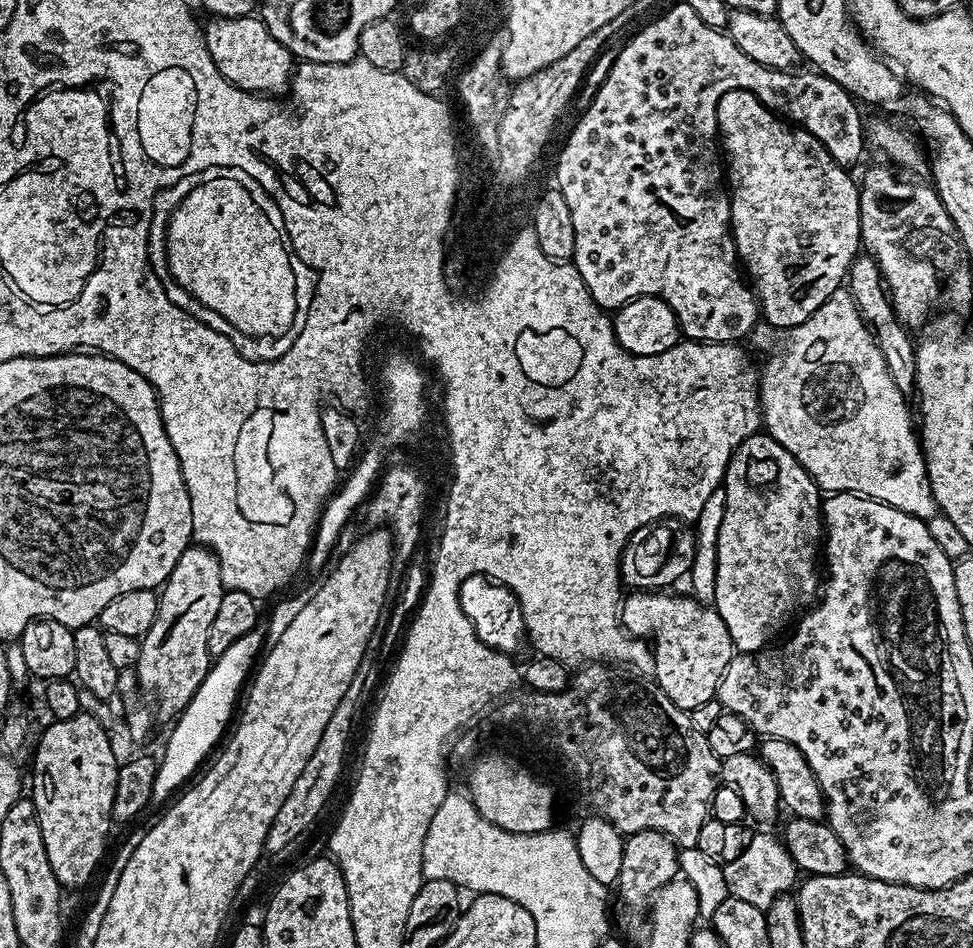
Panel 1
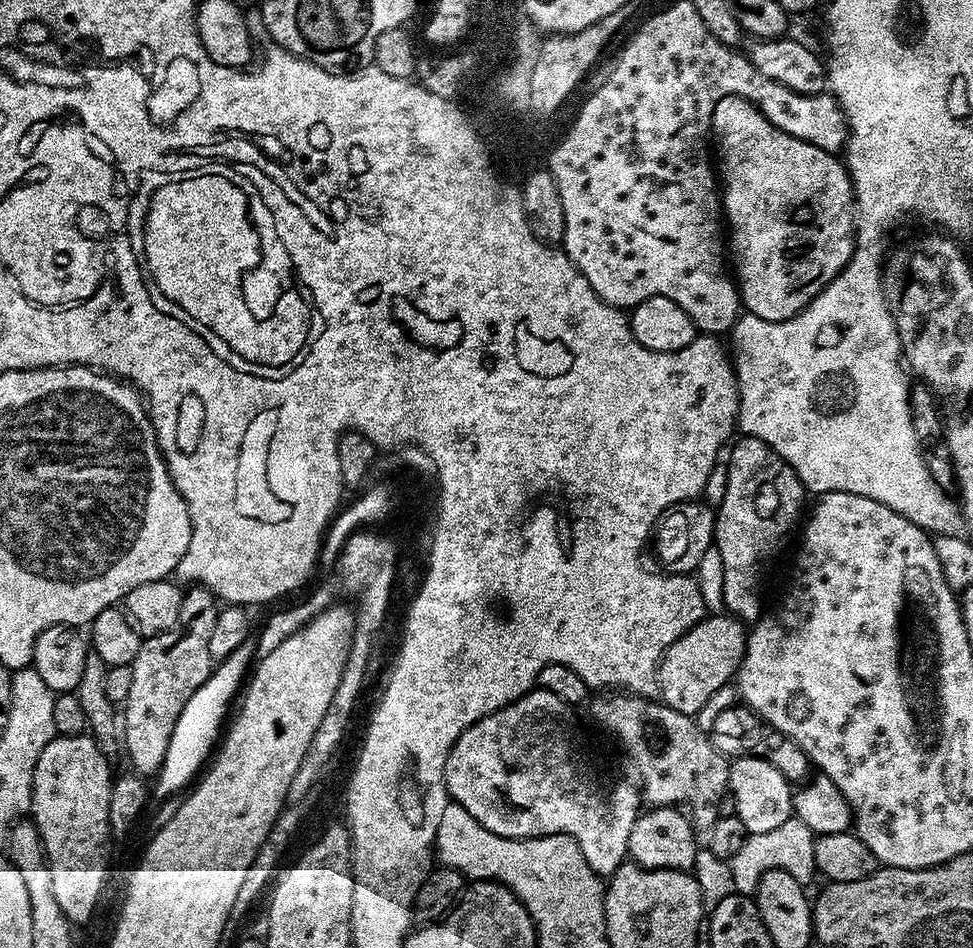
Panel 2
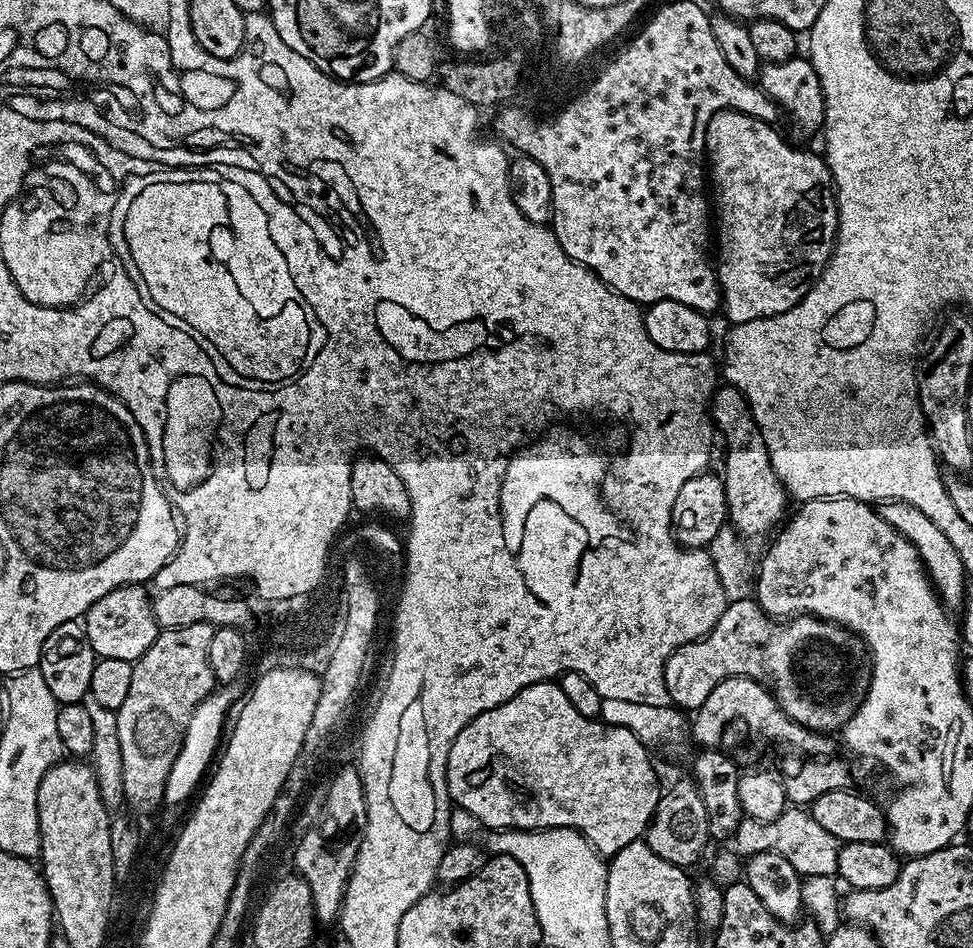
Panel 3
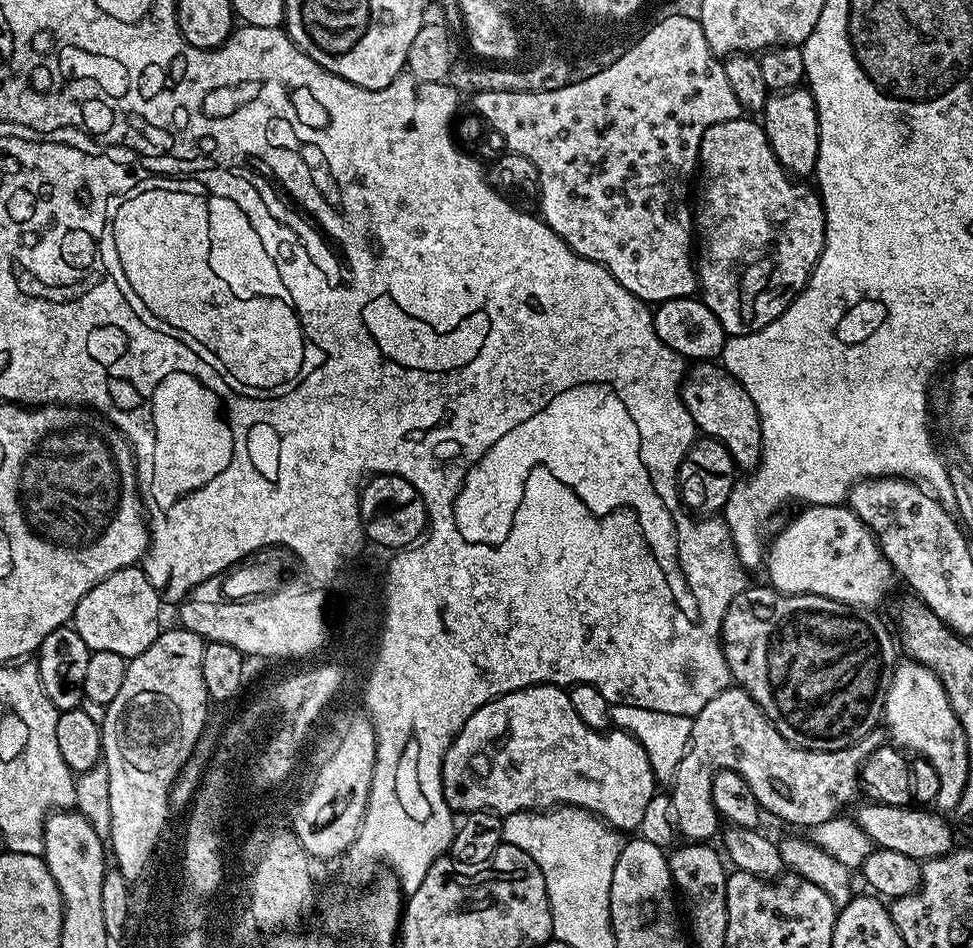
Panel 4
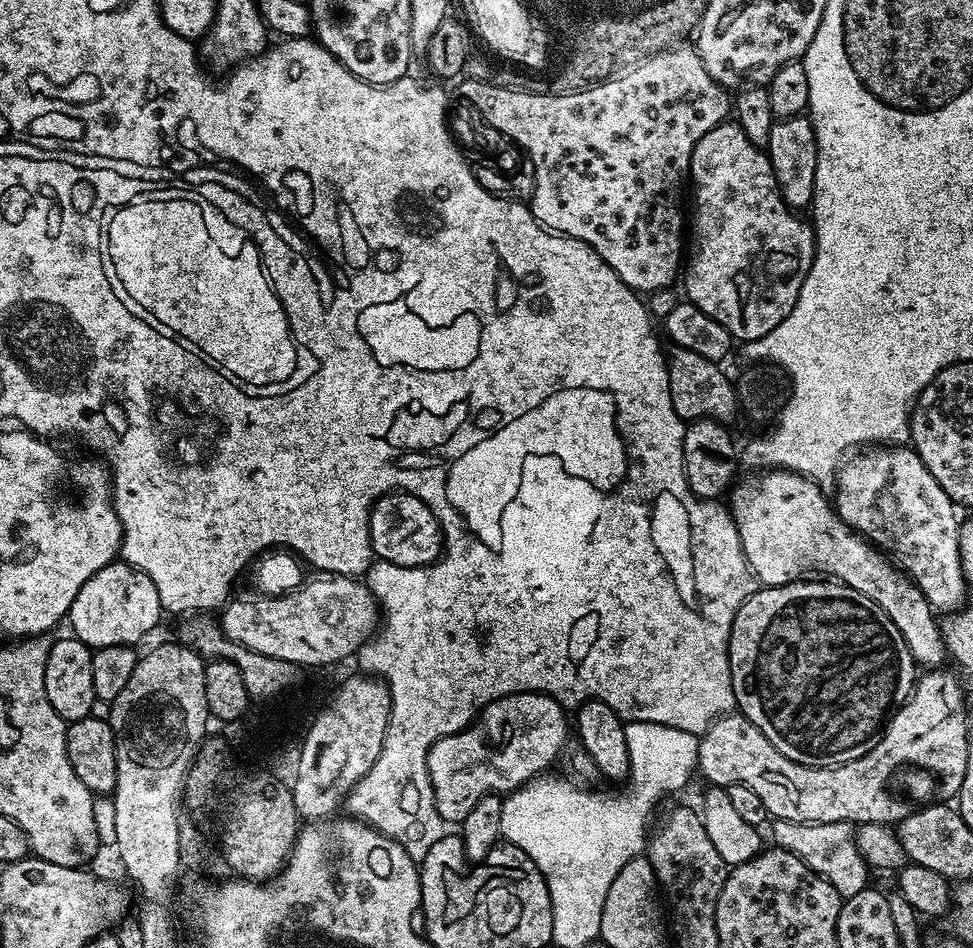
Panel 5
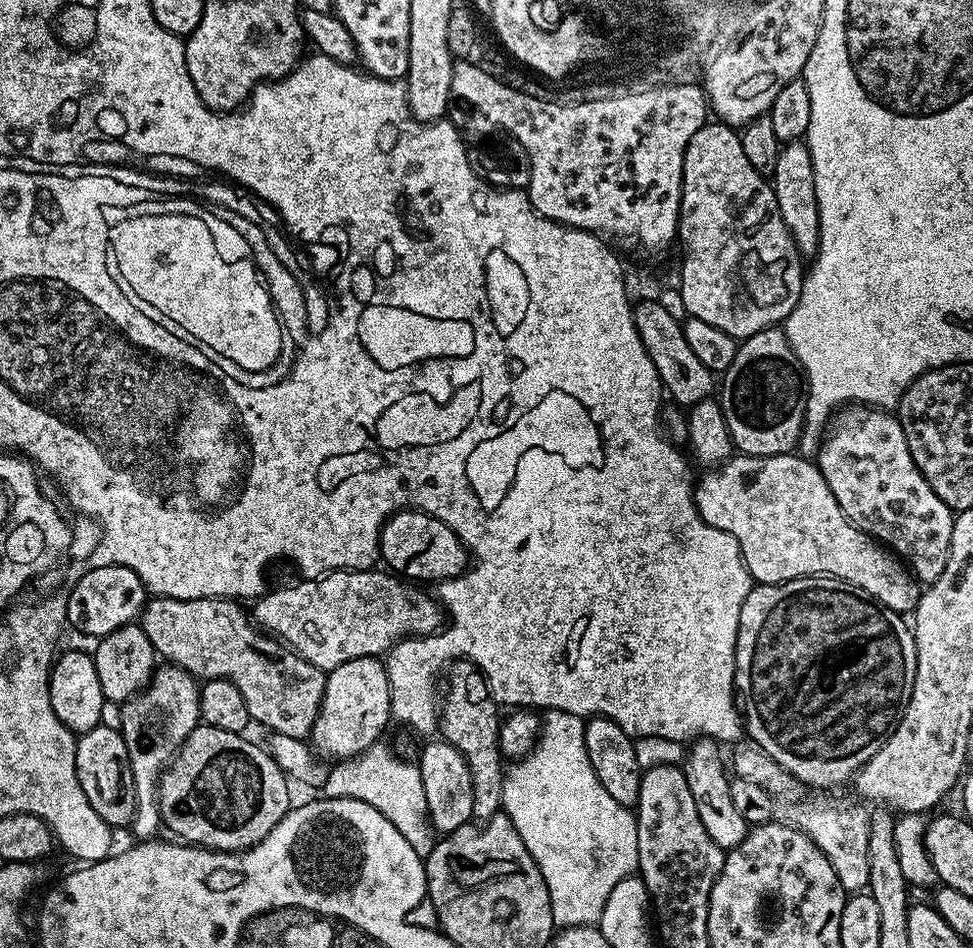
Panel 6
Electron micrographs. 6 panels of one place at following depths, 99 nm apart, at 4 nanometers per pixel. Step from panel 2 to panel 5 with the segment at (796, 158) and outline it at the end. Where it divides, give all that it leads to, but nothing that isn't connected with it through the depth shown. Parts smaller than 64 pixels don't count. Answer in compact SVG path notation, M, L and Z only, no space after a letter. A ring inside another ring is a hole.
M735 122L719 124L714 126L714 130L702 134L702 138L694 146L690 184L691 187L696 187L696 197L693 200L691 197L690 200L690 232L692 228L692 240L690 236L690 247L687 249L686 263L682 268L684 292L688 295L685 296L687 303L698 306L698 310L702 310L702 314L710 314L710 318L714 318L714 322L721 324L731 334L733 341L747 342L762 338L766 334L770 334L770 330L774 330L774 326L778 326L778 322L782 322L782 318L786 318L790 314L790 310L802 290L802 282L810 270L812 259L816 253L816 233L811 223L807 219L799 220L796 217L799 215L789 208L788 203L781 198L774 178L774 170L768 161L767 151L754 146L754 142L750 142L750 138L746 138L746 134L742 134L740 125Z

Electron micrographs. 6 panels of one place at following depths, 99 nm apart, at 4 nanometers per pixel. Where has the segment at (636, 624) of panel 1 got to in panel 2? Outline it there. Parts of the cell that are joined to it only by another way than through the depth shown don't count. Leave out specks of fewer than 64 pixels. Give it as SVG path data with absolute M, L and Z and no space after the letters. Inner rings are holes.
M731 614L723 616L705 615L682 638L668 647L660 662L659 699L682 714L695 717L706 706L710 694L735 677L740 659L744 656L746 628Z

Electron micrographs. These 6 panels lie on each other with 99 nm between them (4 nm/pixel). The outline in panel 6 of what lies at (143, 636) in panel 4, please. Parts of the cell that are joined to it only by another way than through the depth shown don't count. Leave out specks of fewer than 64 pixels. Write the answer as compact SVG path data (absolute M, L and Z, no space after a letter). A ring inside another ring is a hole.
M111 564L101 568L89 567L88 573L66 596L66 620L80 632L99 638L133 623L144 610L146 589L144 583L126 566Z

